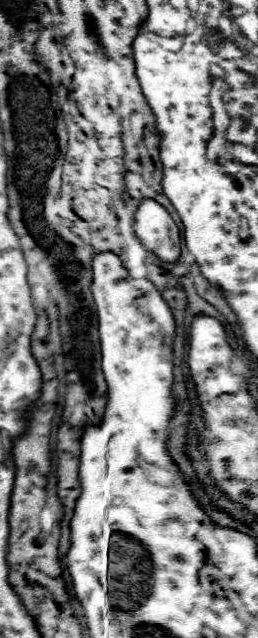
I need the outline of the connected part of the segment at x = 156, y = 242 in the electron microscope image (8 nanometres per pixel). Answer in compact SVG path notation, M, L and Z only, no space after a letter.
M142 199L134 223L136 237L160 261L176 263L180 257L180 229L170 213L154 199Z

